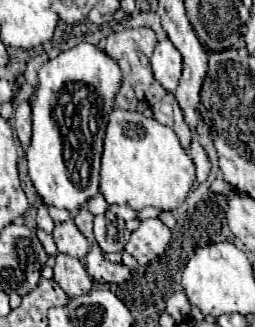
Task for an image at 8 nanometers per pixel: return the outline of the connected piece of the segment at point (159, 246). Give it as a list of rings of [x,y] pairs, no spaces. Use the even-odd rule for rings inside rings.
[[[148,218],[142,220],[138,230],[132,232],[126,244],[126,252],[132,254],[138,260],[138,264],[144,266],[166,250],[170,238],[172,238],[172,230],[162,220]]]

